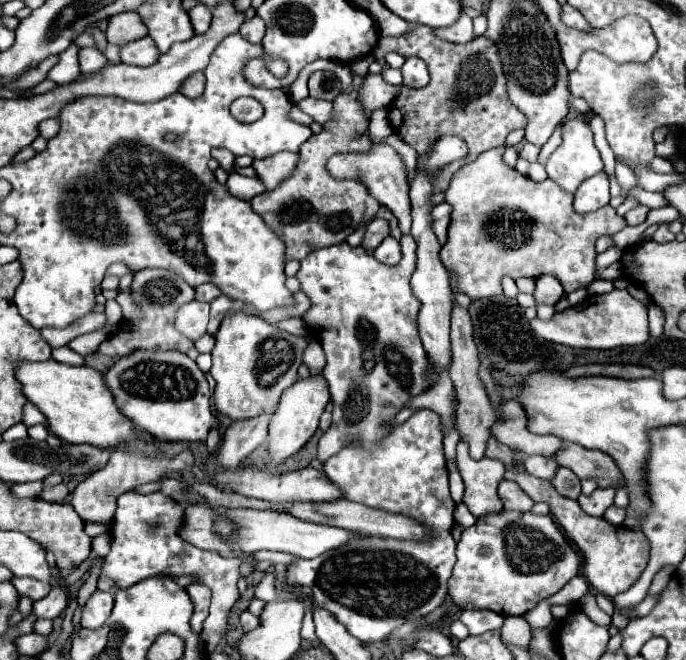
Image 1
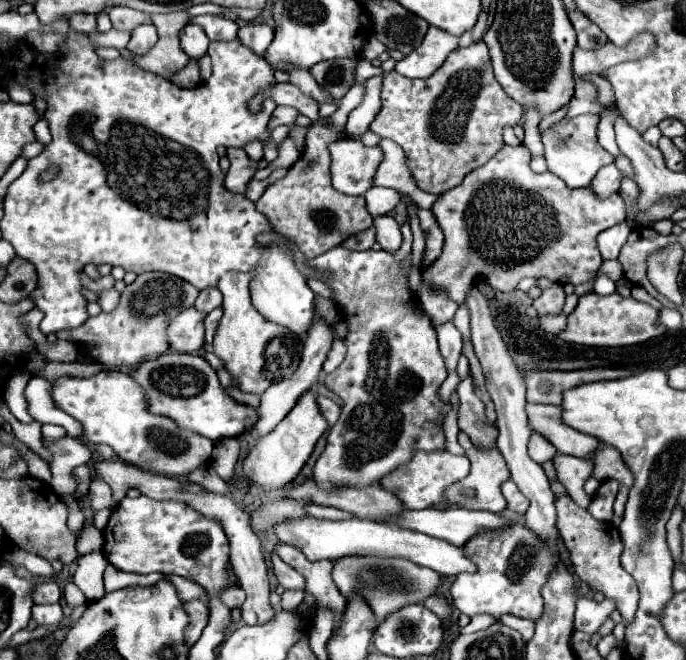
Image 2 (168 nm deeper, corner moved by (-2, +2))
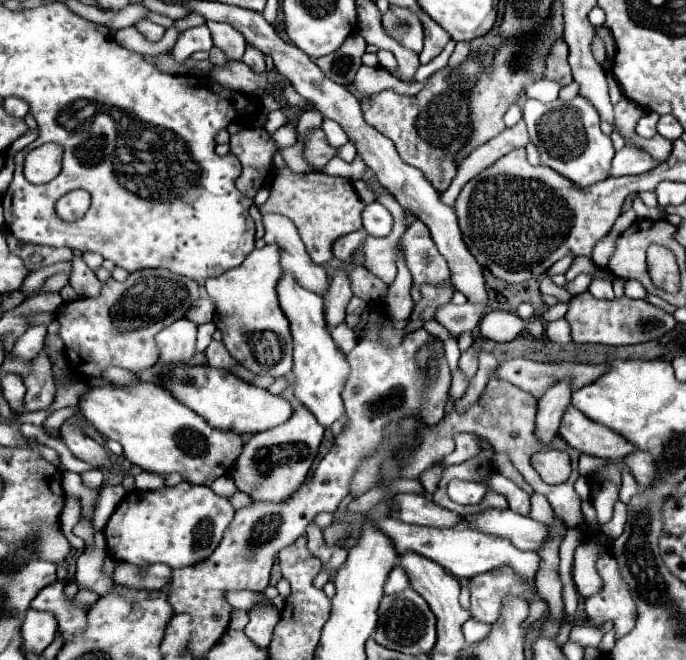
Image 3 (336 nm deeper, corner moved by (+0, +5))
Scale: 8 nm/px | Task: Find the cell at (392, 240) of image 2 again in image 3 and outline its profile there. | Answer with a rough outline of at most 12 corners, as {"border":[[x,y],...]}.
{"border":[[379,201],[363,211],[363,227],[371,237],[387,237],[393,215]]}

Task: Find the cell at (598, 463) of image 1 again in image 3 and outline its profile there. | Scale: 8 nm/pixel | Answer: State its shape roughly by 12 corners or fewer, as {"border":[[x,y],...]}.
{"border":[[631,451],[621,461],[643,487],[655,475],[649,453]]}

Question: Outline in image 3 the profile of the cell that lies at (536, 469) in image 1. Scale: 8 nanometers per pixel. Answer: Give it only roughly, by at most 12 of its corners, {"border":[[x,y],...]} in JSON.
{"border":[[569,381],[547,389],[537,403],[535,437],[555,439],[571,401]]}

